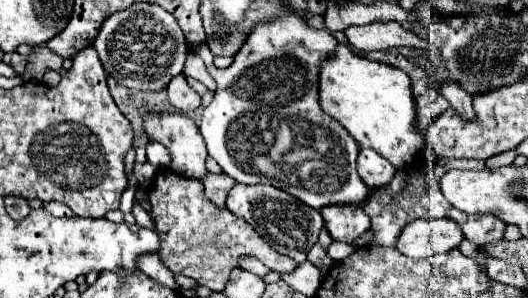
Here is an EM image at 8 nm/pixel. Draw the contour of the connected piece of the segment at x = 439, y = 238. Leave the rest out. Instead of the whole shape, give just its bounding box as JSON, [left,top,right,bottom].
[397,219,463,257]

